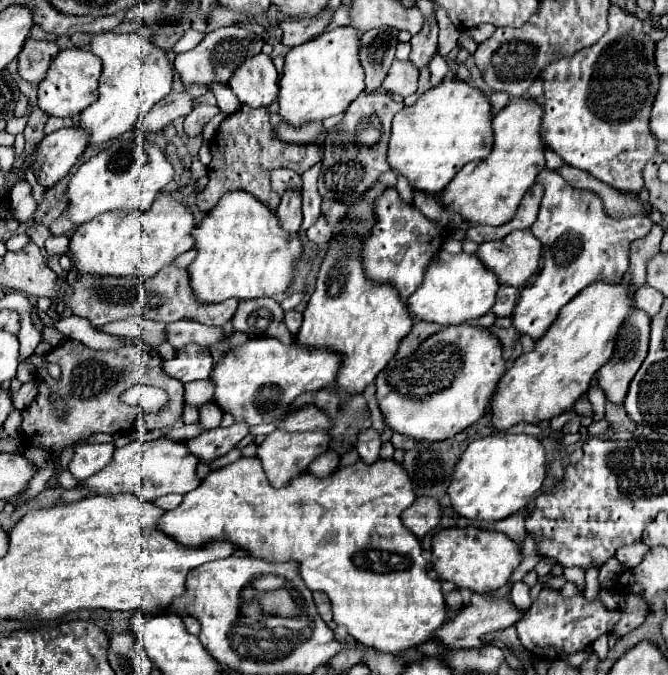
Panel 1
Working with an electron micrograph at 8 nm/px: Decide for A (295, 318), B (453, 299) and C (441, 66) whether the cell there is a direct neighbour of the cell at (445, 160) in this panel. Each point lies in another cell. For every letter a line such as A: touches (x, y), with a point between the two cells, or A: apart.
A: apart
B: apart
C: touches (441, 80)

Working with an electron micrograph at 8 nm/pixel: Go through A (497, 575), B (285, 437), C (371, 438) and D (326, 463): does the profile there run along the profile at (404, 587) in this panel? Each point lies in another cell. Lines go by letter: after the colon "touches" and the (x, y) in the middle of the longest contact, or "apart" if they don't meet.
A: touches (440, 578)
B: touches (269, 480)
C: touches (369, 463)
D: touches (321, 476)

